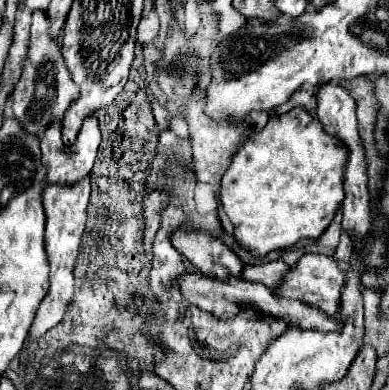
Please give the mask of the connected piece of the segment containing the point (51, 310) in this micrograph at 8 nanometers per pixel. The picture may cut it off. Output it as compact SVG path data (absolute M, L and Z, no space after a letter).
M84 177L82 183L76 183L74 187L46 187L44 189L44 213L46 213L46 231L44 231L44 243L46 243L46 255L50 263L50 289L46 297L42 299L34 323L30 327L30 339L40 339L50 327L60 323L60 319L66 313L66 305L74 293L74 261L78 257L78 247L86 223L86 207L90 197L90 177Z

